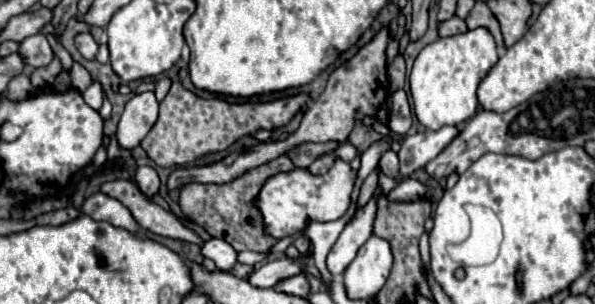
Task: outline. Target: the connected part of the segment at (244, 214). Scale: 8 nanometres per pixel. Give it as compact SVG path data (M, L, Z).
M283 155L277 157L275 161L269 161L267 165L259 165L259 169L249 169L247 173L243 173L243 177L237 177L235 181L223 185L203 185L203 183L183 185L179 193L179 207L187 219L203 227L211 237L227 241L235 251L265 253L277 241L263 233L263 225L259 223L259 211L253 207L253 199L267 177L289 169L293 169L293 163L287 155Z

